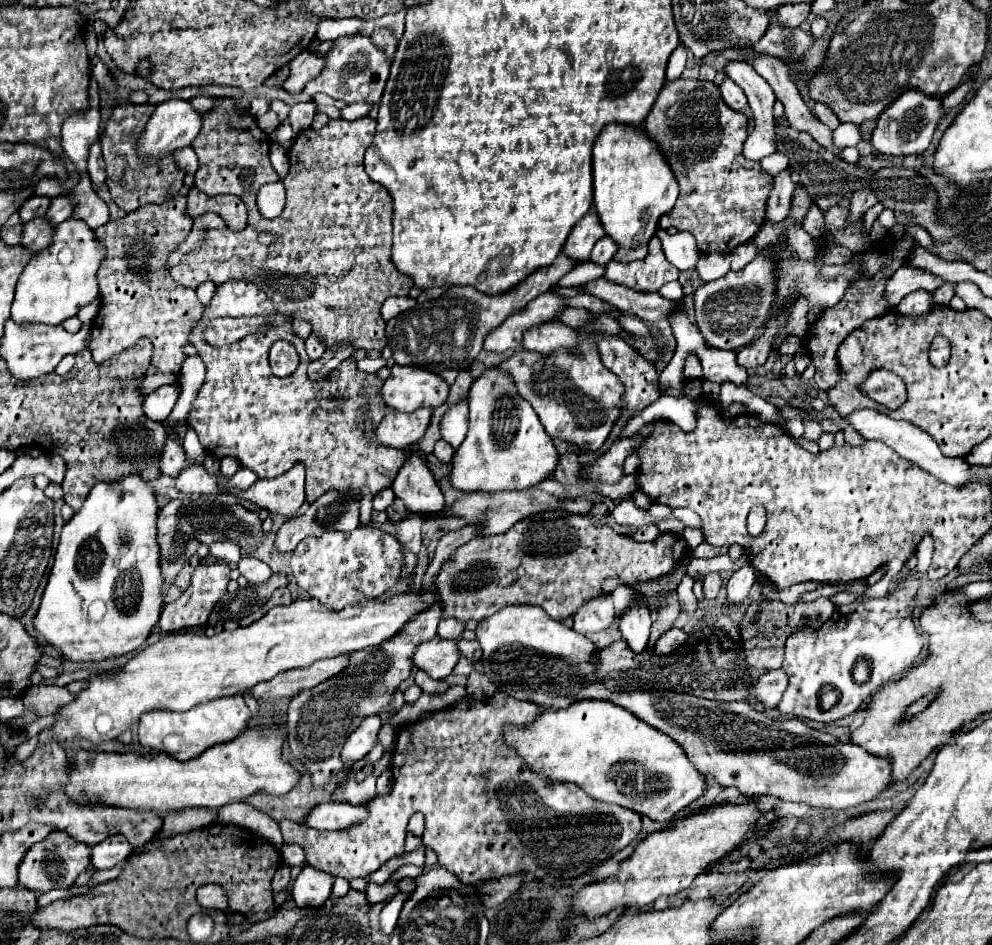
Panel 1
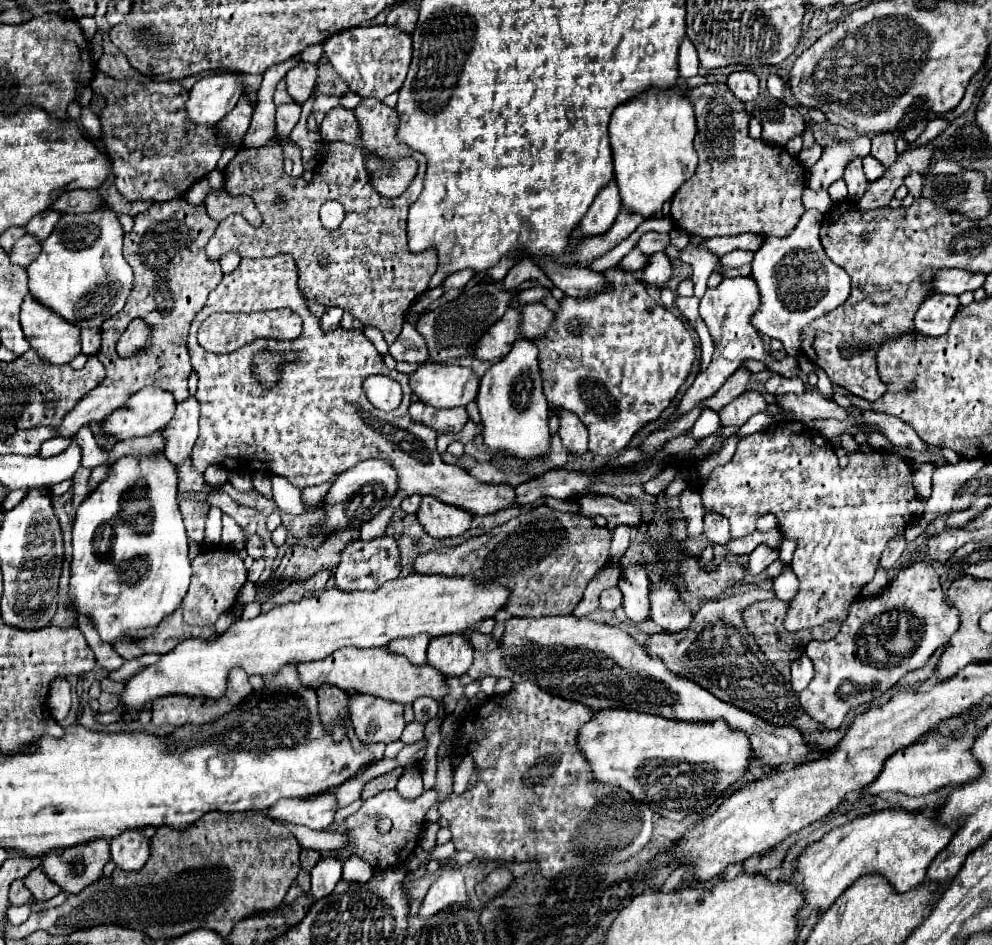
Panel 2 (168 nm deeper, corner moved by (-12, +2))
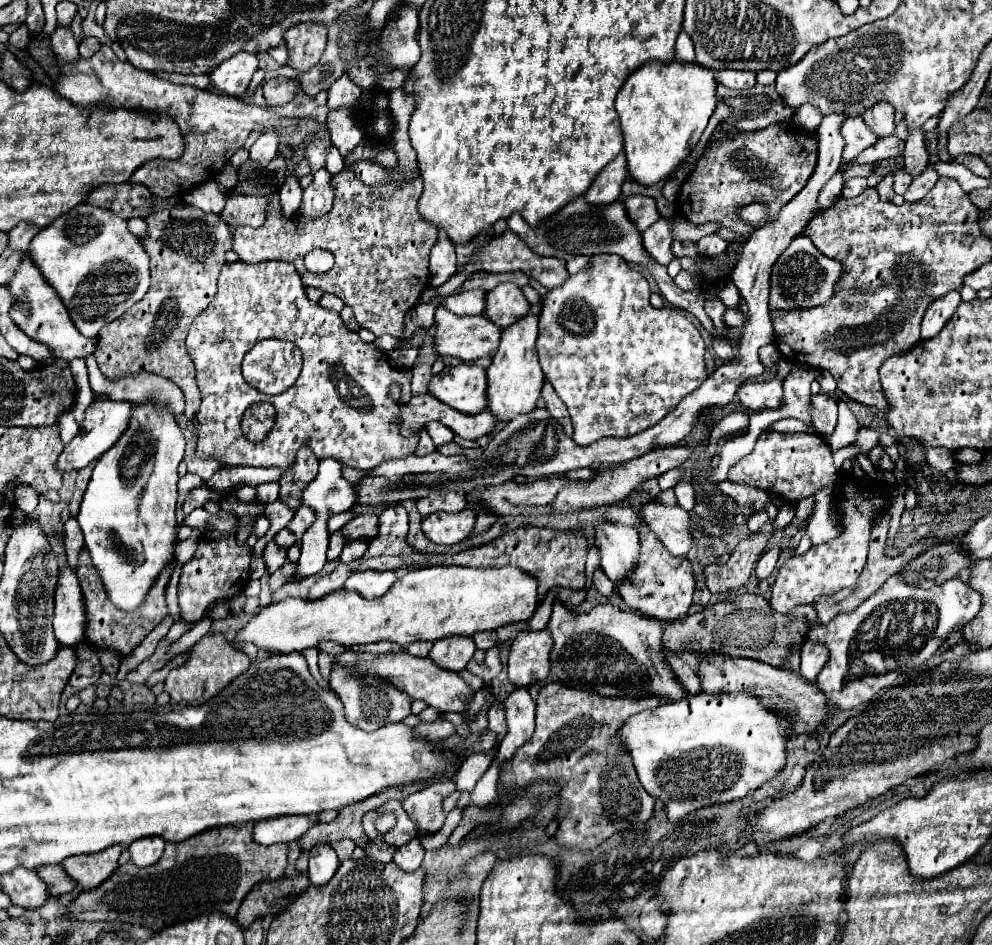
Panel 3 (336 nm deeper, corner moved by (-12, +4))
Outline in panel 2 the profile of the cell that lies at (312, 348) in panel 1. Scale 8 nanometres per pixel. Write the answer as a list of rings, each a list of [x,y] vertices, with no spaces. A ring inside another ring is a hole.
[[[326,308],[324,316],[320,318],[322,330],[324,330],[324,332],[336,330],[336,328],[340,326],[340,320],[342,320],[342,310],[340,310],[340,308]]]

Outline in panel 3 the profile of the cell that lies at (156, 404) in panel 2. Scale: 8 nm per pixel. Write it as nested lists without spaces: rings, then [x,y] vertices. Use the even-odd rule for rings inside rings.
[[[100,398],[94,400],[86,414],[84,414],[84,424],[80,426],[78,434],[72,438],[70,444],[64,446],[64,452],[60,454],[60,460],[56,464],[56,468],[60,472],[70,472],[70,470],[82,470],[84,466],[88,466],[92,460],[98,460],[98,456],[102,456],[110,446],[116,444],[116,440],[124,434],[124,430],[128,428],[128,420],[130,420],[130,412],[132,412],[132,402],[114,402],[108,398]]]

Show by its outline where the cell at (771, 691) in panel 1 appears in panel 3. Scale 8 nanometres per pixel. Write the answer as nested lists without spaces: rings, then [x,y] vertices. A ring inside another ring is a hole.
[[[806,640],[802,644],[802,664],[800,664],[798,672],[806,680],[814,682],[816,676],[818,676],[818,672],[824,668],[826,660],[828,660],[828,650],[824,648],[824,644],[816,644],[812,640]]]

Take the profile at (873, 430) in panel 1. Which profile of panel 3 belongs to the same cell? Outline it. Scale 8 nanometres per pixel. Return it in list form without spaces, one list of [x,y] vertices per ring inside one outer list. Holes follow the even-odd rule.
[[[781,358],[777,367],[777,374],[770,382],[744,382],[736,390],[736,398],[748,410],[776,410],[782,406],[782,382],[790,373],[793,362]]]

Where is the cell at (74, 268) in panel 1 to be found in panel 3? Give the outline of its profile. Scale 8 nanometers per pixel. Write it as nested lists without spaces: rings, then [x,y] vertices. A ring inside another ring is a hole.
[[[80,204],[72,208],[68,214],[60,216],[58,220],[54,220],[54,224],[40,230],[32,238],[30,256],[44,274],[44,278],[50,282],[50,286],[58,292],[58,296],[70,312],[74,326],[84,336],[98,336],[102,326],[130,310],[136,302],[144,298],[144,294],[150,288],[150,260],[144,252],[144,246],[128,230],[126,220],[106,208],[96,208],[90,204]]]

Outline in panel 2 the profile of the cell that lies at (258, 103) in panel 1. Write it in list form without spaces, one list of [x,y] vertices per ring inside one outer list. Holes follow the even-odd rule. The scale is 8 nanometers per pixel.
[[[292,102],[292,104],[282,104],[276,108],[276,136],[288,136],[292,132],[292,128],[298,124],[300,120],[300,104]]]

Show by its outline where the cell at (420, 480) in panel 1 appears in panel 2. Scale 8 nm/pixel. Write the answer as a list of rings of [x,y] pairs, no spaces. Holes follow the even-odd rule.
[[[422,496],[416,516],[432,538],[460,536],[468,530],[472,520],[472,512],[440,502],[438,498],[432,496]]]

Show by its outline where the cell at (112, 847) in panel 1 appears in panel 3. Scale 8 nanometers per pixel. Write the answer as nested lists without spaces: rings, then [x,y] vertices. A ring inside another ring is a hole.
[[[140,838],[128,846],[132,862],[140,868],[156,864],[164,852],[164,840],[162,838]]]

